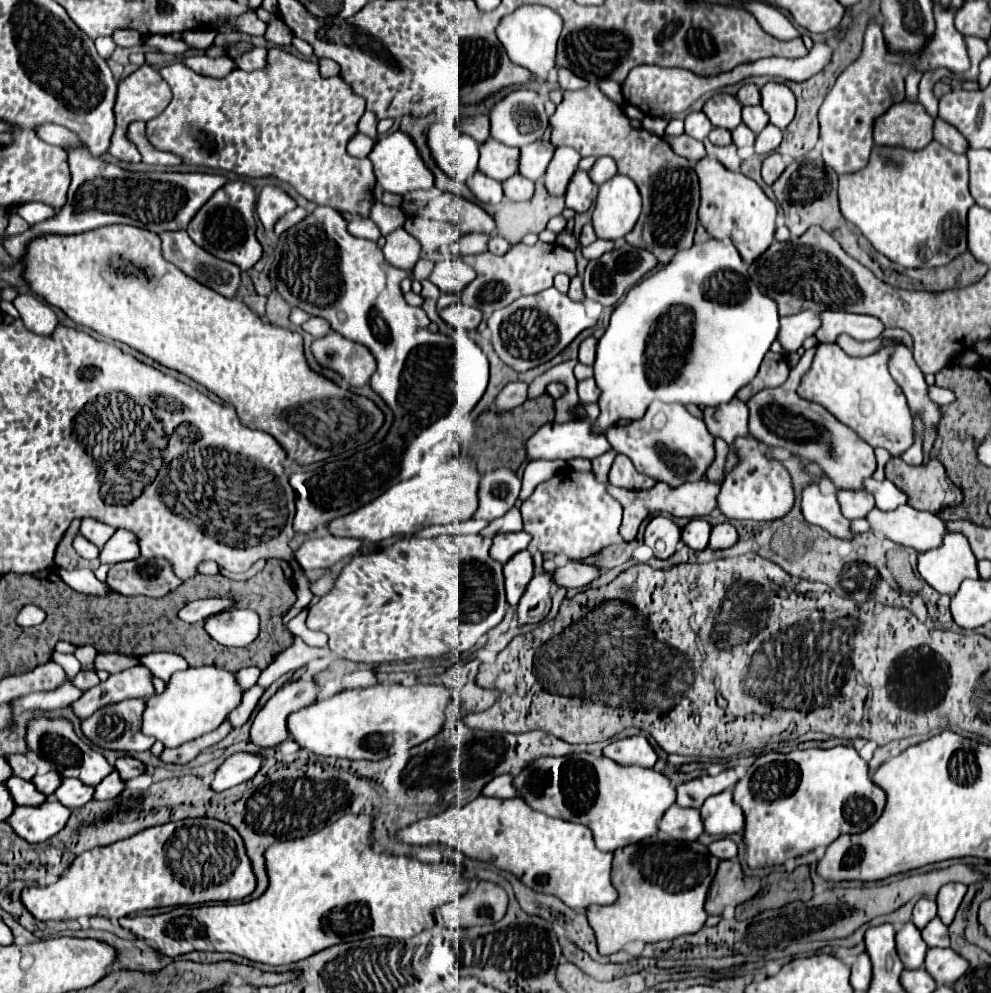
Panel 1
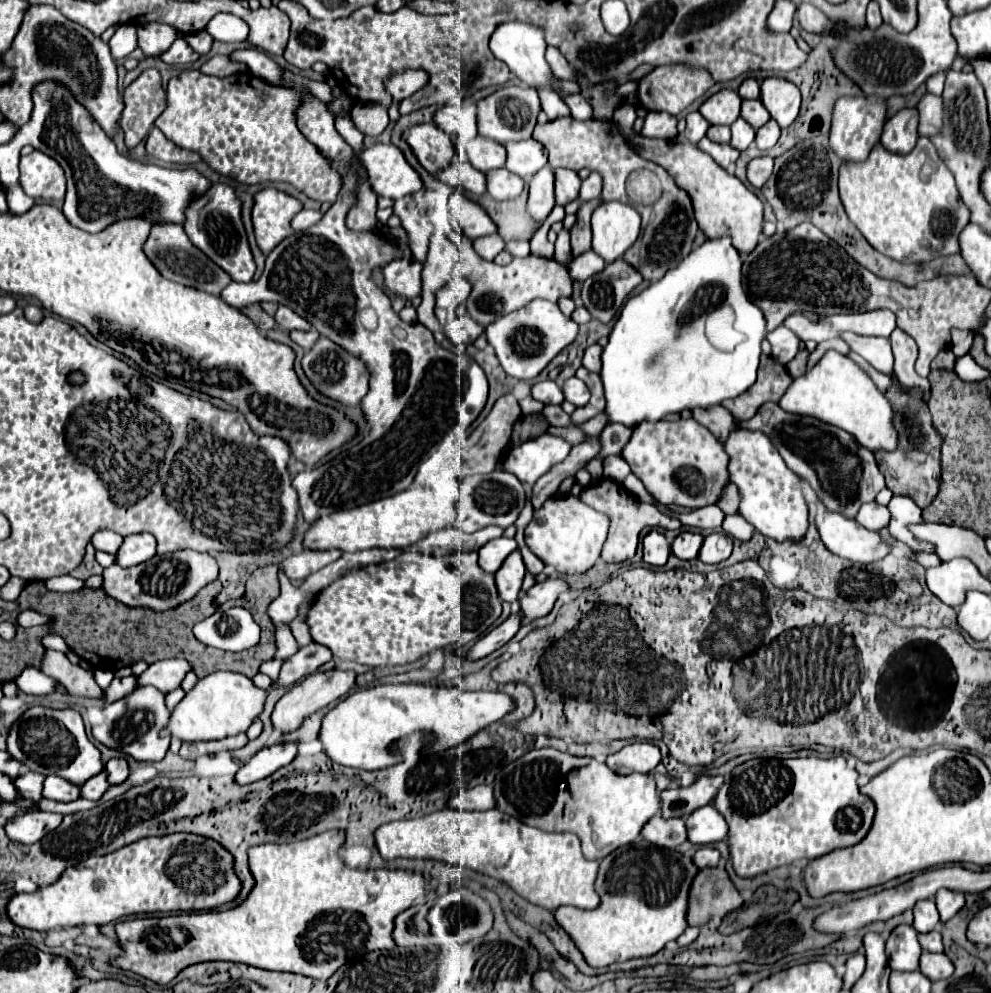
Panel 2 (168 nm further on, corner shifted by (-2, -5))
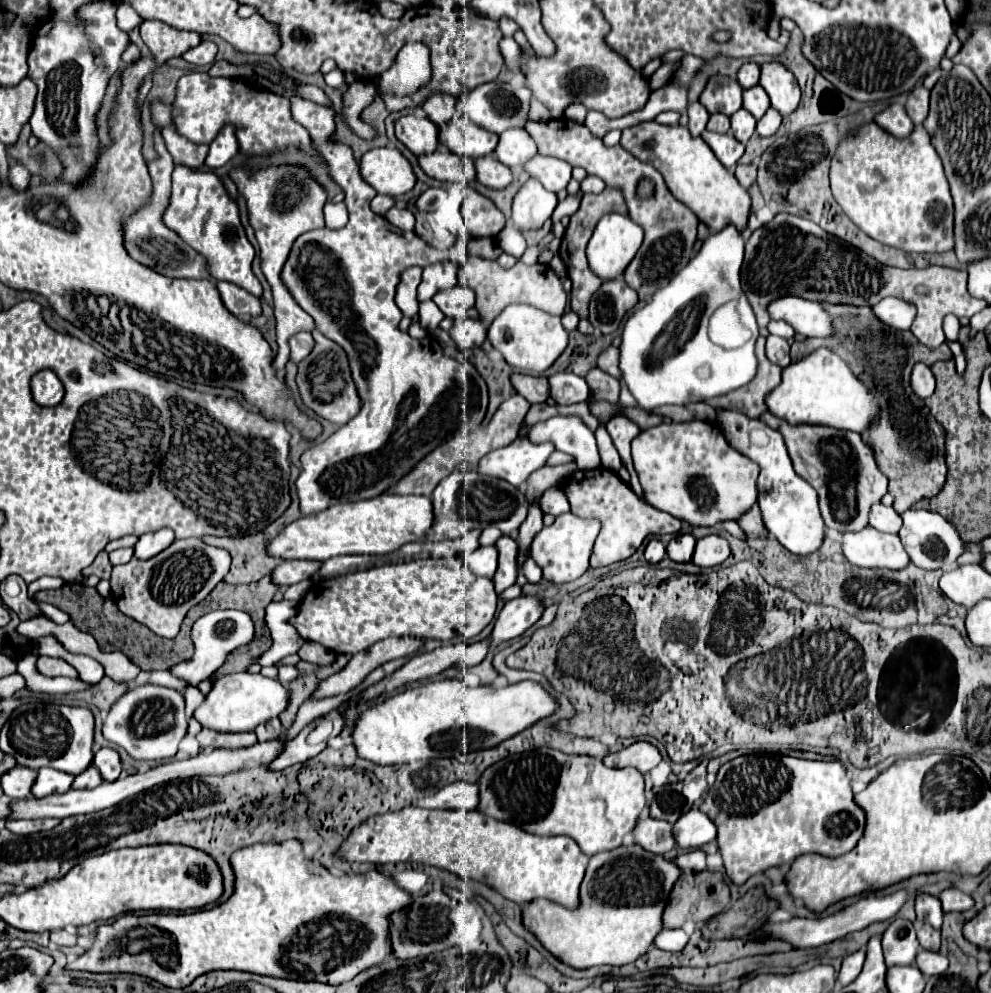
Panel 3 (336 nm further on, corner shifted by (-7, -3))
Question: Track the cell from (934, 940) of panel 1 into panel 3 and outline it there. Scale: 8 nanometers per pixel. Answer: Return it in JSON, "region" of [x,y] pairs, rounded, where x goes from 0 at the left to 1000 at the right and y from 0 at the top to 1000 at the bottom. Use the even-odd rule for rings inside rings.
{"region":[[[930,931],[926,935],[926,947],[928,947],[928,953],[934,957],[940,957],[940,959],[949,957],[949,937],[942,937],[936,931]]]}

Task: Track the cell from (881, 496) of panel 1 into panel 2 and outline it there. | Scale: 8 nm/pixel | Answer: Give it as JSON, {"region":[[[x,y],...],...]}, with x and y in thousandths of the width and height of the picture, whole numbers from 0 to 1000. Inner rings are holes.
{"region":[[[901,499],[899,506],[895,508],[899,516],[899,526],[897,526],[897,538],[915,548],[921,556],[933,556],[933,558],[943,558],[943,550],[939,546],[929,546],[921,540],[917,530],[921,528],[931,528],[929,512],[915,499]]]}

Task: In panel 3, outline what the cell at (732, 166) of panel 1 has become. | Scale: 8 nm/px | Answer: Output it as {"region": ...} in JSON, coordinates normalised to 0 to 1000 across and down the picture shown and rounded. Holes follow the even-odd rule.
{"region":[[[710,131],[708,141],[718,149],[723,159],[737,171],[743,167],[747,157],[751,155],[751,145],[745,143],[739,135],[723,135],[716,131]]]}

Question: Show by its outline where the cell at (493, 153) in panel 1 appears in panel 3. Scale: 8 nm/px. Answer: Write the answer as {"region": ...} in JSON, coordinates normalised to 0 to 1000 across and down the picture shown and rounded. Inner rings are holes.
{"region":[[[460,119],[452,125],[452,129],[444,133],[444,141],[452,147],[452,151],[460,153],[462,157],[480,161],[498,155],[503,145],[503,135],[496,135],[480,125],[470,127],[470,123]]]}

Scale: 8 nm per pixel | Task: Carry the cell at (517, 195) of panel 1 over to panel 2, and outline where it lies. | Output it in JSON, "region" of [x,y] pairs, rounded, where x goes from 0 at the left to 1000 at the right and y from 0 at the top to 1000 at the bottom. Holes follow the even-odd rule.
{"region":[[[499,169],[489,173],[491,195],[497,201],[518,201],[528,191],[528,181],[510,169]]]}

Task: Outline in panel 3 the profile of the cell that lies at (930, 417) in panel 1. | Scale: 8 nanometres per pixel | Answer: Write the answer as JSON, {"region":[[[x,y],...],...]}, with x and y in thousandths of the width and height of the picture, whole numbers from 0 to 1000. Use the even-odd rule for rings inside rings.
{"region":[[[791,298],[781,302],[775,308],[779,322],[793,322],[803,330],[805,336],[817,338],[817,340],[836,340],[842,336],[840,320],[836,320],[836,314],[823,306],[815,304],[803,298]]]}

